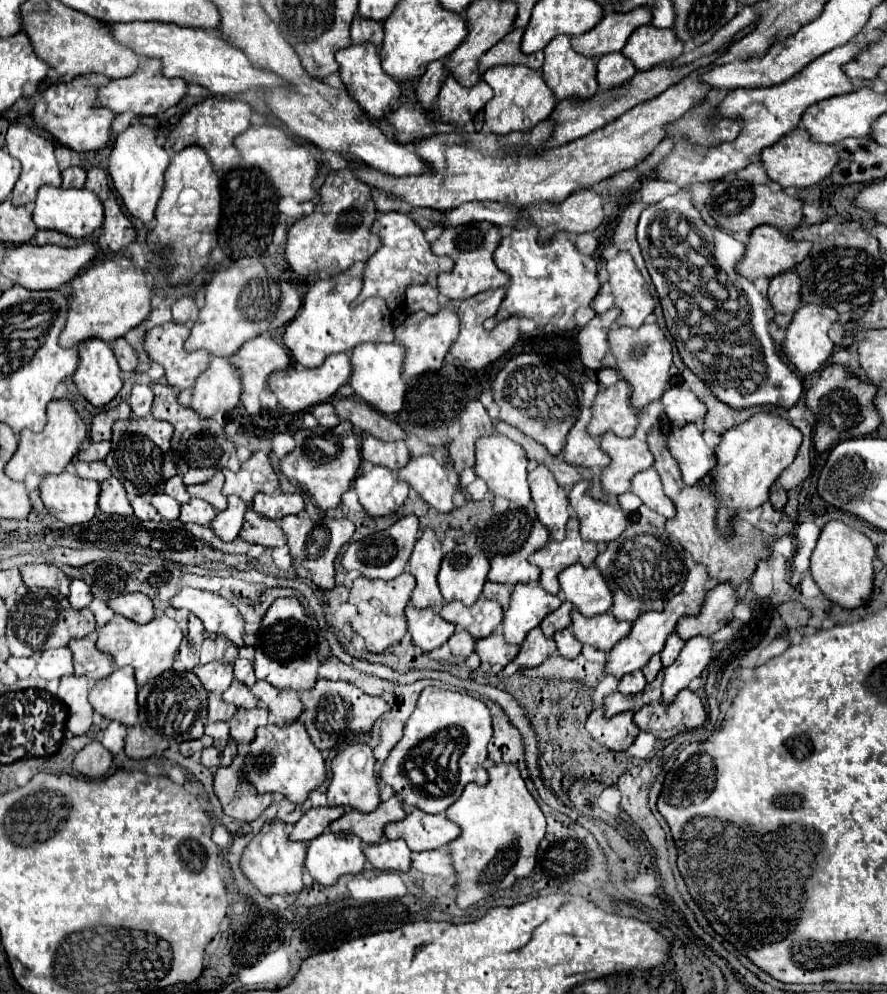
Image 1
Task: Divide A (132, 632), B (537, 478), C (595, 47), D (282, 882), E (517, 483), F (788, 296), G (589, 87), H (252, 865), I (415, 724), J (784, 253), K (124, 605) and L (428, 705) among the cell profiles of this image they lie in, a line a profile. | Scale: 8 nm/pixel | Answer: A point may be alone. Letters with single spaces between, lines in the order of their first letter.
A
B
C
D H
E
F
G
I L
J
K

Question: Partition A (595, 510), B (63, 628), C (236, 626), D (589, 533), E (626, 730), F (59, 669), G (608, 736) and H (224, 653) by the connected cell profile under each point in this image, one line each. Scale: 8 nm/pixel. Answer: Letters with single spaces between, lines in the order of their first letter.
A D
B
C
E G
F
H

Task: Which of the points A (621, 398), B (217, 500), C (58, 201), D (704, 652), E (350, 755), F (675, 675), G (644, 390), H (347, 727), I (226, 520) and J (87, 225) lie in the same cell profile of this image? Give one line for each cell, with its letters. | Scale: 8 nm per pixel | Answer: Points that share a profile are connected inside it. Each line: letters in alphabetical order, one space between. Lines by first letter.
A
B
C J
D F
E
G
H
I

